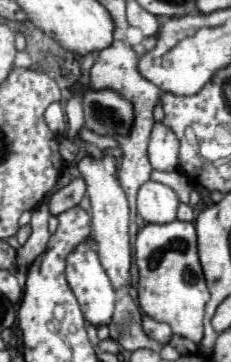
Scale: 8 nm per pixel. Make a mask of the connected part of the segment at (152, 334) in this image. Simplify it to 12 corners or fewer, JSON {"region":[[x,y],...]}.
{"region":[[143,316],[141,326],[149,338],[165,344],[171,338],[167,324]]}

